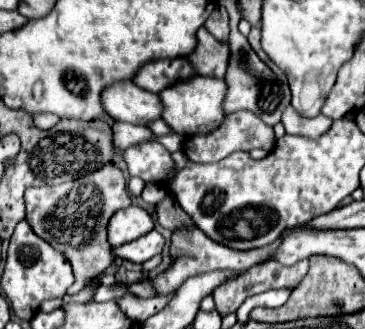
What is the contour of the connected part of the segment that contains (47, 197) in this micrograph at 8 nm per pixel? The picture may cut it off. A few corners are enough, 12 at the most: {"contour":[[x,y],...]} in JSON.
{"contour":[[114,164],[28,188],[32,230],[70,260],[76,292],[114,264],[130,206]]}

